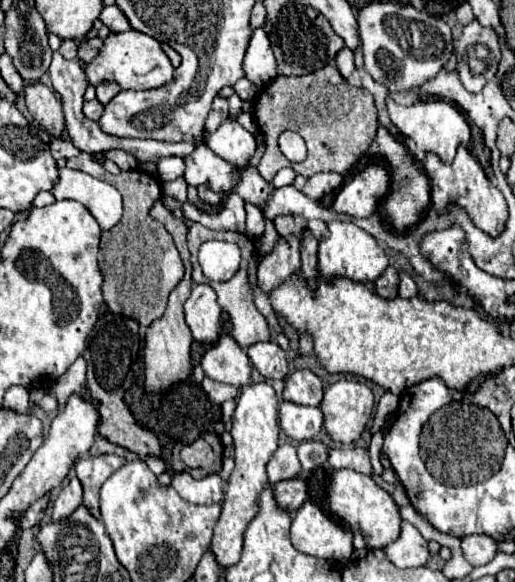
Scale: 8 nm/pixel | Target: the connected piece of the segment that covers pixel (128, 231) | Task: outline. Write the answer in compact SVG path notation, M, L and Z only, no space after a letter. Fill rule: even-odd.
M81 153L69 159L67 165L71 169L79 169L101 181L111 183L121 193L123 217L113 229L109 229L109 233L101 235L99 265L103 273L103 285L101 285L103 303L107 305L111 313L135 319L139 325L149 327L153 321L157 321L165 313L167 297L173 285L177 285L185 273L183 261L175 249L173 237L167 233L167 229L159 221L149 217L149 209L153 201L161 199L161 183L139 169L111 175L109 171L103 169L101 163L93 161L91 155L87 153Z

